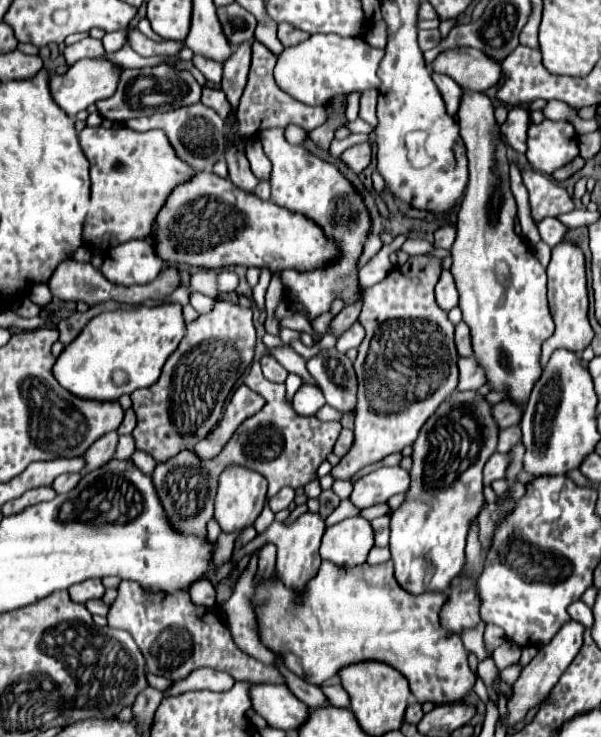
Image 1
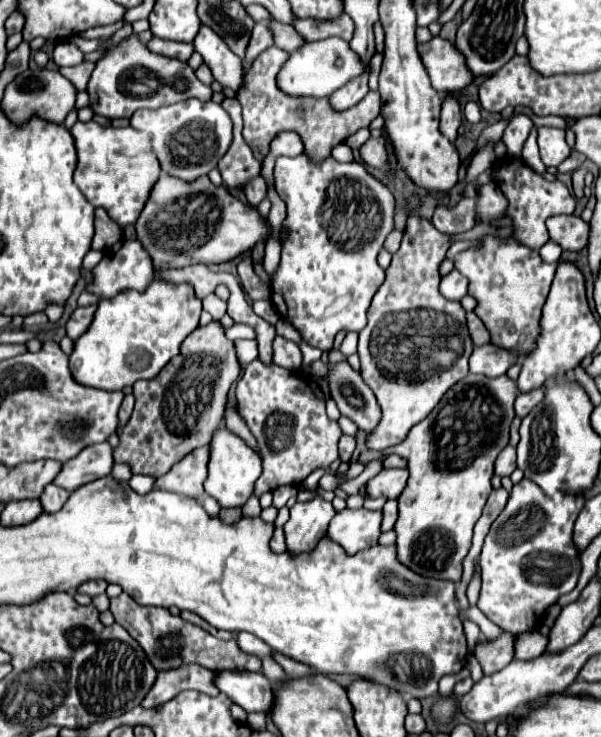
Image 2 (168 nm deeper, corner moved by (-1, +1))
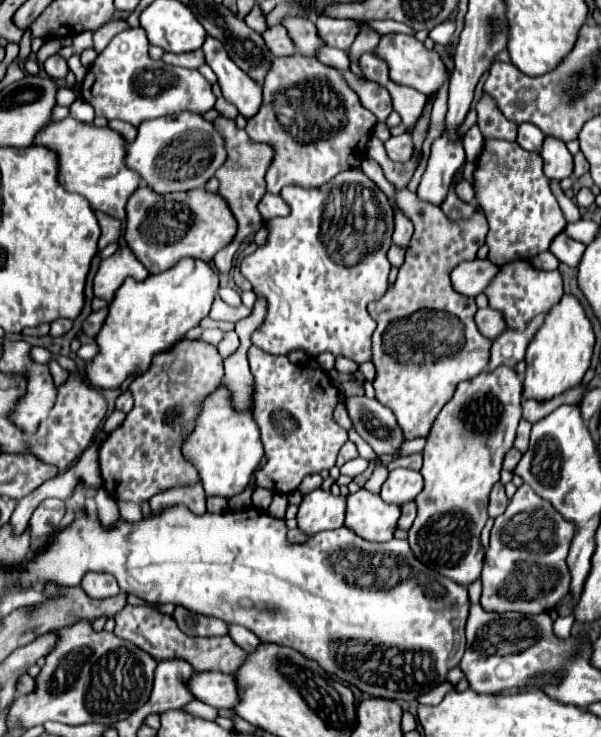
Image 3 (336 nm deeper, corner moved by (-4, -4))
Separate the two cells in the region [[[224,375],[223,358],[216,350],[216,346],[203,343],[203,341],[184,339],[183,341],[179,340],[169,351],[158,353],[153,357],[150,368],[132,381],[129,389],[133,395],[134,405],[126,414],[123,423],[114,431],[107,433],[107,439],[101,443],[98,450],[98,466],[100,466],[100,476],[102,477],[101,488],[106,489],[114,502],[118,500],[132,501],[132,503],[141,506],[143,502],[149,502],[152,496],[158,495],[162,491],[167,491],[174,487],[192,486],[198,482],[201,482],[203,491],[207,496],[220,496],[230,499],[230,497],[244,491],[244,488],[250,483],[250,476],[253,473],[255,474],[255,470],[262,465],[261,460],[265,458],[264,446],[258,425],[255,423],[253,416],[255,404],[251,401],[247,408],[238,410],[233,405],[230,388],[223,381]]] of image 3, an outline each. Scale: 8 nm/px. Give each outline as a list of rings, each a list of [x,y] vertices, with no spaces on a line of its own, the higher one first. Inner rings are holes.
[[[179,340],[169,351],[158,353],[152,358],[150,368],[137,376],[129,386],[134,405],[123,423],[114,431],[107,433],[107,439],[99,446],[98,466],[102,477],[101,488],[115,501],[129,501],[141,506],[149,502],[152,496],[174,487],[187,487],[199,482],[198,471],[182,455],[181,446],[184,438],[192,432],[198,406],[205,397],[214,391],[225,375],[223,358],[216,346],[203,341]]]
[[[222,380],[198,406],[192,432],[184,438],[181,451],[184,459],[198,471],[199,482],[207,496],[234,497],[250,483],[250,476],[265,458],[264,446],[254,419],[255,404],[244,410],[233,405],[230,388]]]

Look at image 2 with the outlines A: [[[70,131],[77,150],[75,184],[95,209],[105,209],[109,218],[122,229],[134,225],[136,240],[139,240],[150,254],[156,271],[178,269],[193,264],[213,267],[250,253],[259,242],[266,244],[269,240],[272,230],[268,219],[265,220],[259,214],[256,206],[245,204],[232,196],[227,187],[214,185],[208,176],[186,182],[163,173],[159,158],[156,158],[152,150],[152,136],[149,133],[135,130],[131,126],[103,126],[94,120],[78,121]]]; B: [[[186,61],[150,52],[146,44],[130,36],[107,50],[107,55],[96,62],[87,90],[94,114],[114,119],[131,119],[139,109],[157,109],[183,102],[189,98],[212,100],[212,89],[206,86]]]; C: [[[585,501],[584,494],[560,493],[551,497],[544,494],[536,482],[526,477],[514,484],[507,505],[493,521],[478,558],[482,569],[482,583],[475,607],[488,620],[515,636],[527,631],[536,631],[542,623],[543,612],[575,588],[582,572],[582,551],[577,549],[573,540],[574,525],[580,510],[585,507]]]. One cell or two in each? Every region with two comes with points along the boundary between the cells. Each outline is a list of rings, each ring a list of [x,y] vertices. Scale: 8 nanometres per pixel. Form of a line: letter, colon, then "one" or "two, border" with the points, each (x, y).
A: two, border (162, 172), (151, 187), (146, 202), (134, 224)
B: one
C: one

